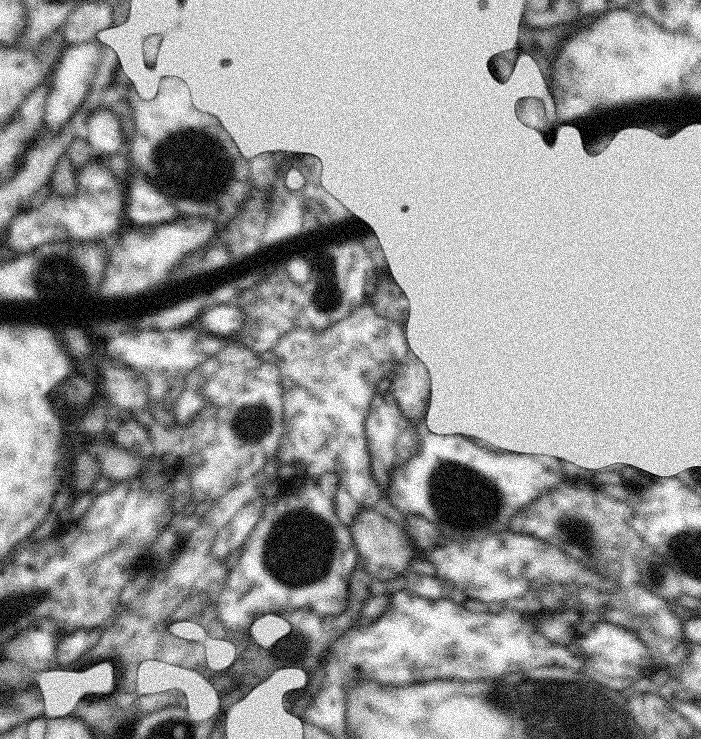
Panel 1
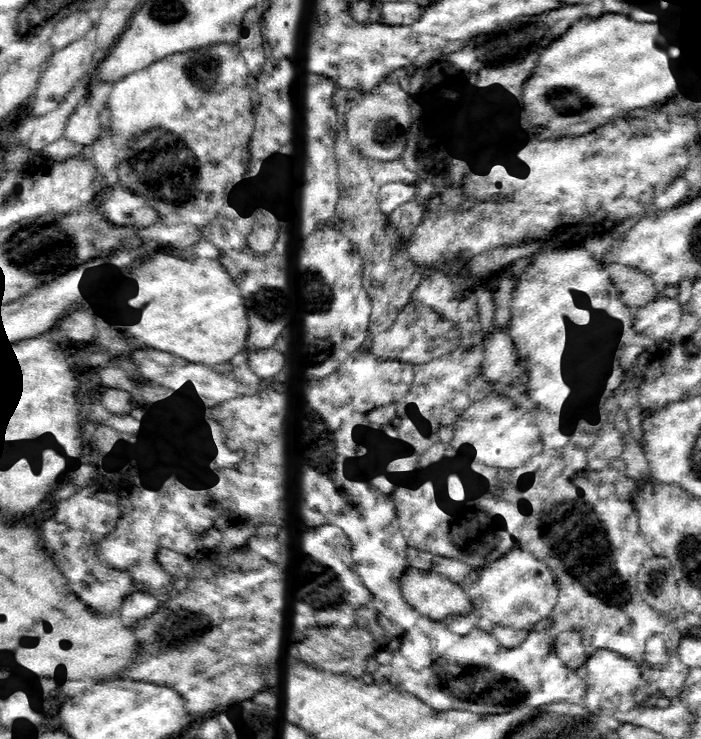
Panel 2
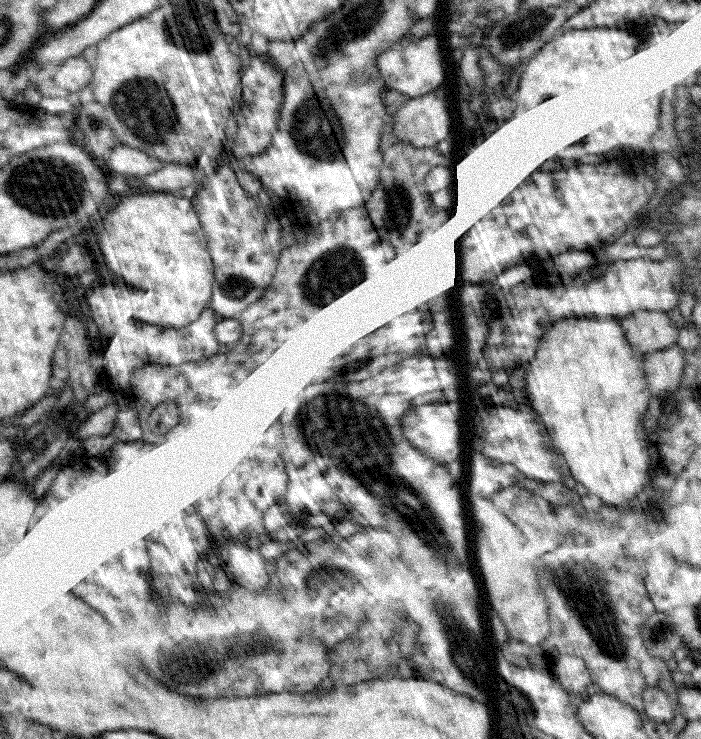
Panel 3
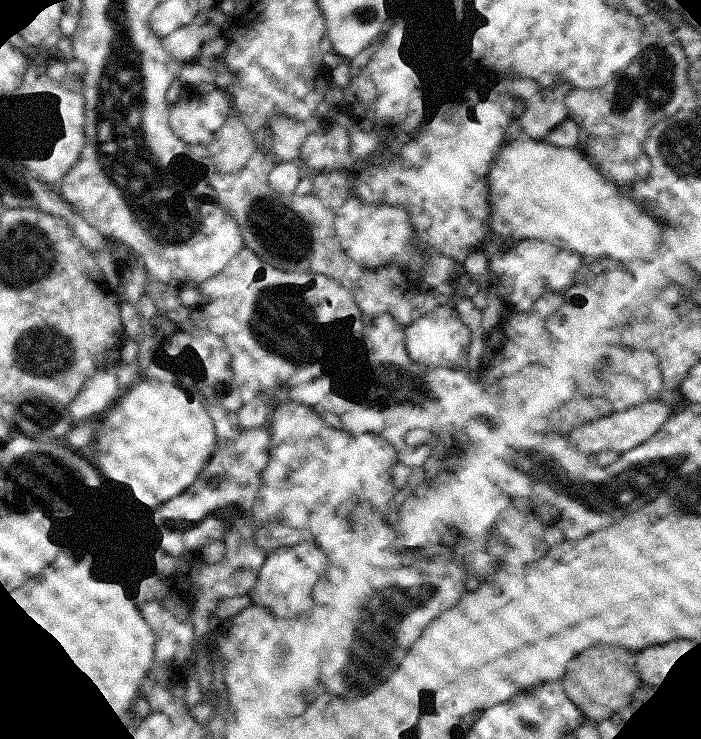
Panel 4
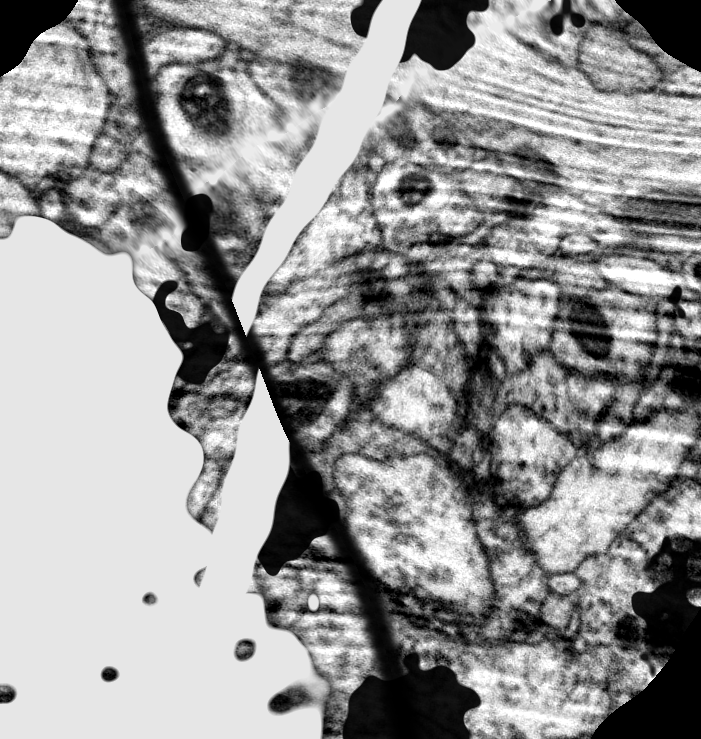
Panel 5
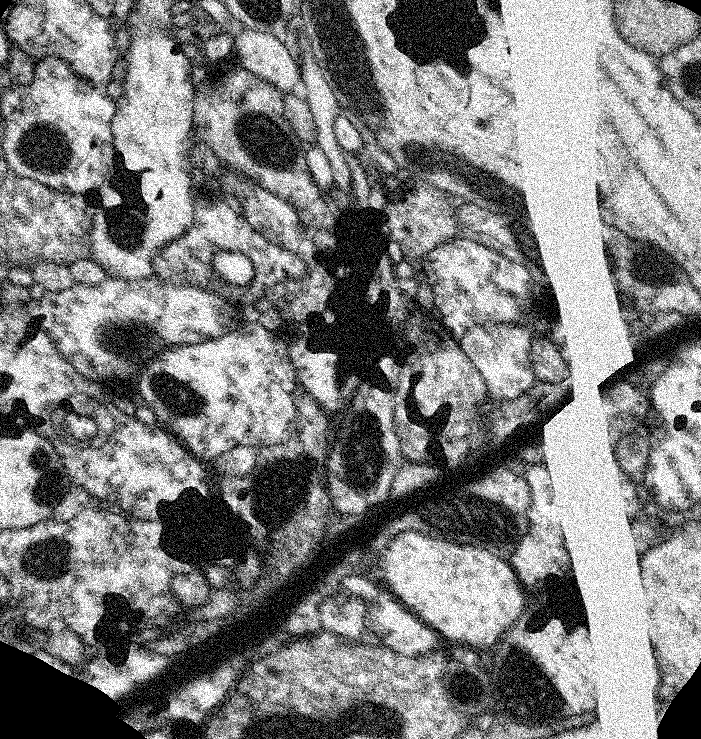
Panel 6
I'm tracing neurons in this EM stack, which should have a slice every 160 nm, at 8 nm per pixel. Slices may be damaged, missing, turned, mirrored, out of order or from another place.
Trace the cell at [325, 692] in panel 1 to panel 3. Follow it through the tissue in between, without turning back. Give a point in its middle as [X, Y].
[334, 426]

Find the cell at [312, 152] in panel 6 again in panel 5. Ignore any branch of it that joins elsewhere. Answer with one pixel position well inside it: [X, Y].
[516, 320]

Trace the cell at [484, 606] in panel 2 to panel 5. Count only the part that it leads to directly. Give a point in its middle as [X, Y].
[617, 331]

